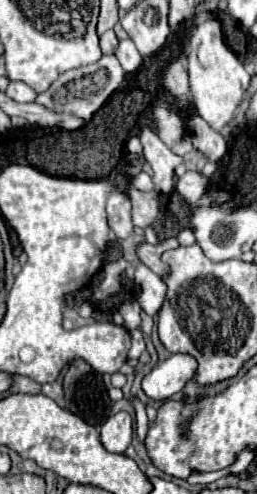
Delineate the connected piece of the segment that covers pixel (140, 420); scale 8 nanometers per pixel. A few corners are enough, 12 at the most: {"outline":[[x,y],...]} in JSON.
{"outline":[[134,397],[136,431],[140,441],[148,431],[148,417],[144,403]]}

